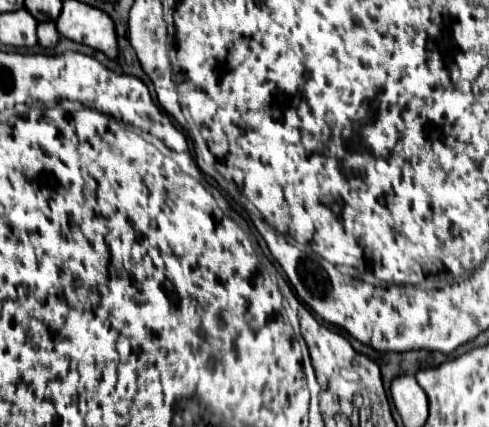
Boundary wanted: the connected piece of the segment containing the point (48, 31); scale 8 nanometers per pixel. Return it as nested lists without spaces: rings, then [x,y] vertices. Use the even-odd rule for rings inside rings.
[[[52,21],[48,23],[38,23],[38,43],[40,47],[56,47],[56,43],[60,41],[60,35],[56,31],[56,25]]]

